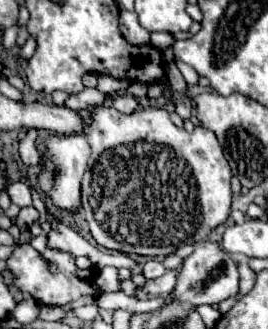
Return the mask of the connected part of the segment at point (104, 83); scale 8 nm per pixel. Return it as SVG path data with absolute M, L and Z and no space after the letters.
M101 75L97 89L103 91L103 93L119 93L119 91L125 89L125 81L123 79L121 81L119 79L113 79L109 75Z

